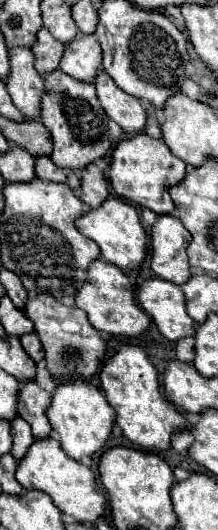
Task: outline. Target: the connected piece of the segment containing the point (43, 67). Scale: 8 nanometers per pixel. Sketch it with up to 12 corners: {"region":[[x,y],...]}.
{"region":[[43,27],[31,51],[43,75],[59,67],[63,43]]}

